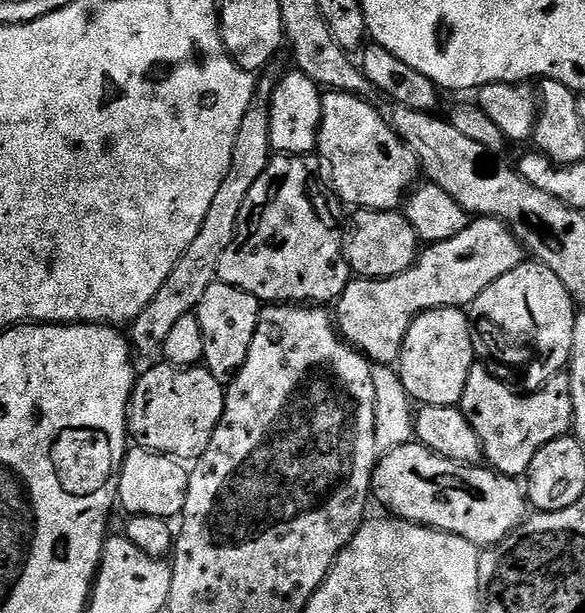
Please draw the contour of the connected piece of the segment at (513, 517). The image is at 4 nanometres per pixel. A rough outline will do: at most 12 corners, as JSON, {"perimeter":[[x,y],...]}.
{"perimeter":[[412,441],[386,452],[374,502],[477,548],[528,518],[512,476]]}

